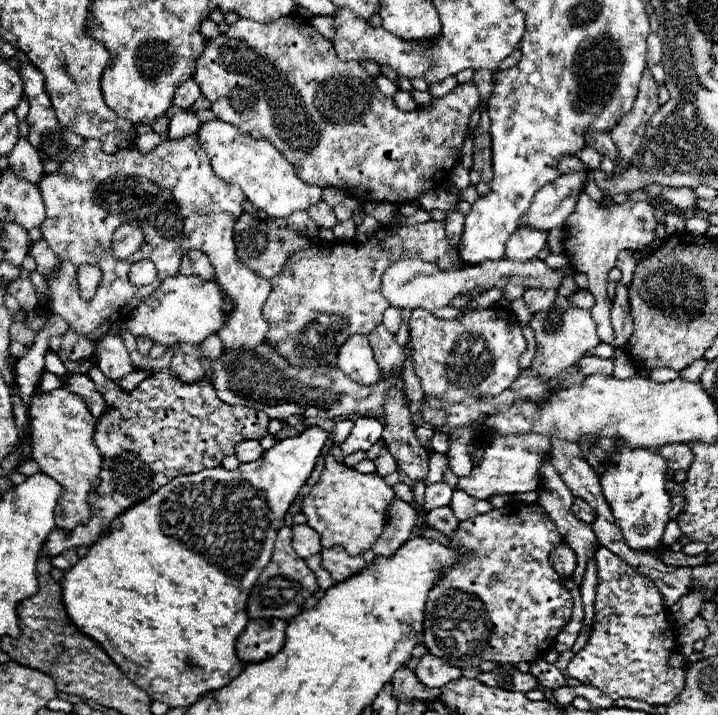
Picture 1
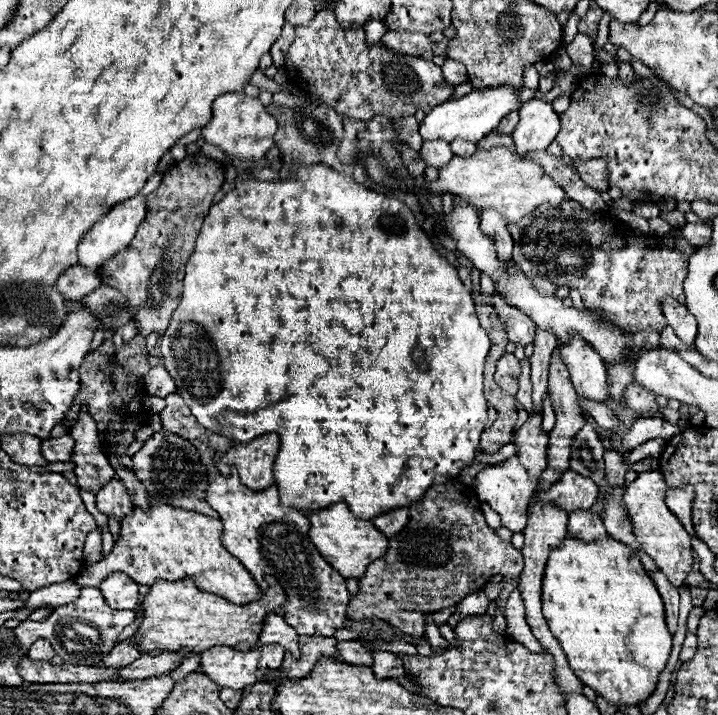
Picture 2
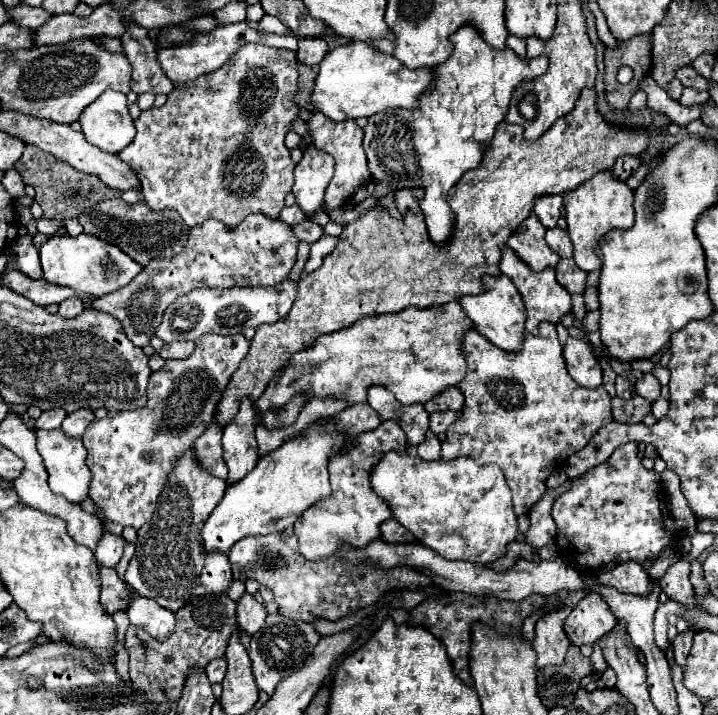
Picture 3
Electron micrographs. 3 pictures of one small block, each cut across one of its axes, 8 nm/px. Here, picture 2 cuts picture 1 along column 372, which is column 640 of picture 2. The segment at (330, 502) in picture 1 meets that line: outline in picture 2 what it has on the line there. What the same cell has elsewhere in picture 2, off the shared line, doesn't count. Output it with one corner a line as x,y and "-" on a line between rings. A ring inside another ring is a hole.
658,470
640,472
638,478
624,492
624,506
630,512
634,534
642,544
642,550
658,564
658,568
668,576
674,586
682,586
692,570
692,542
680,520
668,510
664,502
666,490
668,486

